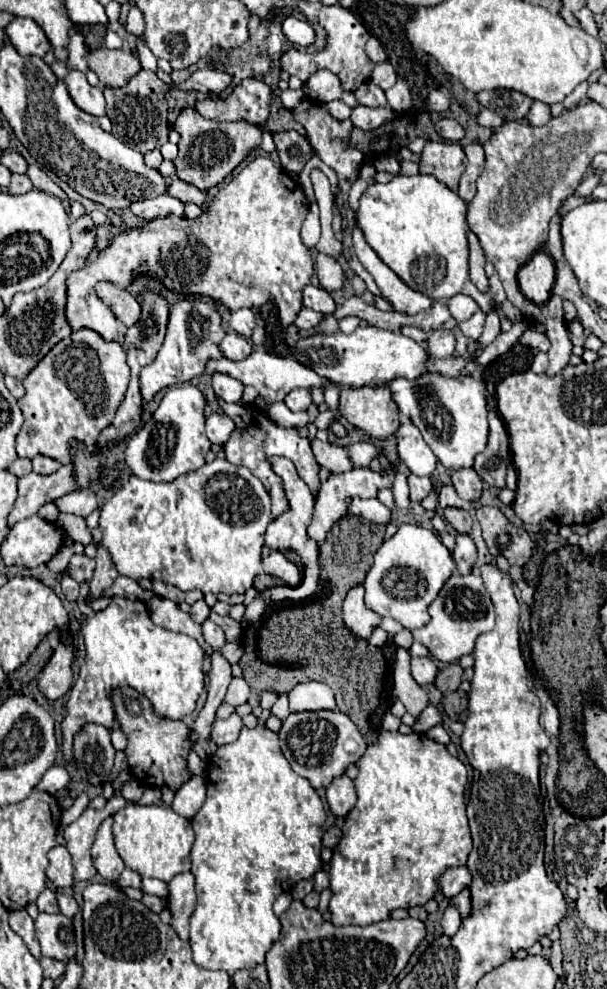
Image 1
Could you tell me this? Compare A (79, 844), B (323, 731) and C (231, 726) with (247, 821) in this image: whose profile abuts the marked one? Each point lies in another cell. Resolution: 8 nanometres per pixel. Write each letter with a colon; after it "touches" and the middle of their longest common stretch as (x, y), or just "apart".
A: apart
B: touches (290, 764)
C: touches (233, 741)

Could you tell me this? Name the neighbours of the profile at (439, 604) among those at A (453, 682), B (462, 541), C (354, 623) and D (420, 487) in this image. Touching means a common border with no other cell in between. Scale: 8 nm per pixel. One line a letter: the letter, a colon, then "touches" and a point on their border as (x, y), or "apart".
A: touches (449, 663)
B: touches (463, 574)
C: apart
D: apart

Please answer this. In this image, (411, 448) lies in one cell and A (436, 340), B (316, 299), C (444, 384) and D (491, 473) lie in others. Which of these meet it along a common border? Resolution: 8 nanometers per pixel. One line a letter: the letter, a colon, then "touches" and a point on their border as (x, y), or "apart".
A: apart
B: apart
C: touches (422, 436)
D: apart

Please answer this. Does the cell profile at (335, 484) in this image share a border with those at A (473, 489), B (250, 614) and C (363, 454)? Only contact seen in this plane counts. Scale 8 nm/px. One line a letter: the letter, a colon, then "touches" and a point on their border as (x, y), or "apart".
A: apart
B: touches (310, 522)
C: touches (360, 467)

